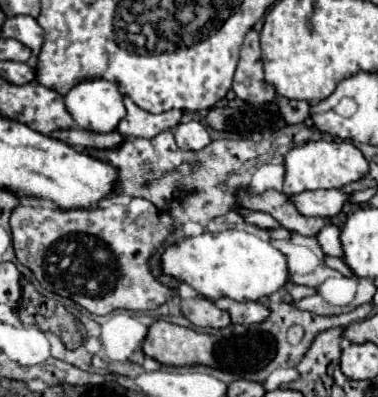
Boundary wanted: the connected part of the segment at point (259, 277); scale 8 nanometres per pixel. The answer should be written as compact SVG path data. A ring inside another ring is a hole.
M237 228L203 232L165 248L161 254L161 270L171 278L189 284L197 294L209 300L231 298L239 302L263 300L281 290L289 278L285 256L269 240Z

